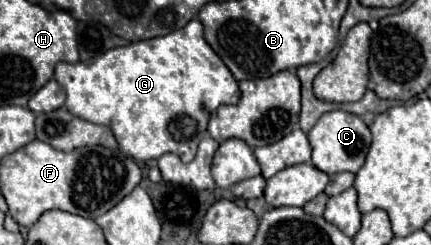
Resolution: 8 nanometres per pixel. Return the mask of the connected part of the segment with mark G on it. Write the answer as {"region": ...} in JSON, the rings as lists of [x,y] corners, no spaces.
{"region":[[[191,20],[187,26],[159,38],[133,42],[121,48],[111,48],[93,62],[59,62],[55,66],[55,80],[65,88],[65,106],[71,114],[91,120],[93,124],[109,126],[119,150],[135,162],[147,162],[161,154],[177,154],[183,162],[191,162],[197,154],[199,142],[207,136],[207,122],[213,110],[221,104],[239,102],[239,84],[203,38],[203,24]]]}

